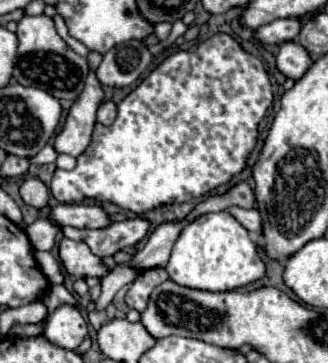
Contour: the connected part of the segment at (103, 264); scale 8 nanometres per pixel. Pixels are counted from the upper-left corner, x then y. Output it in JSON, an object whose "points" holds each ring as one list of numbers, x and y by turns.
{"points":[[63,238,59,242,59,258,63,262,63,268,75,278,103,278,113,268,113,258,99,258,89,250,85,242,75,242,69,238]]}

